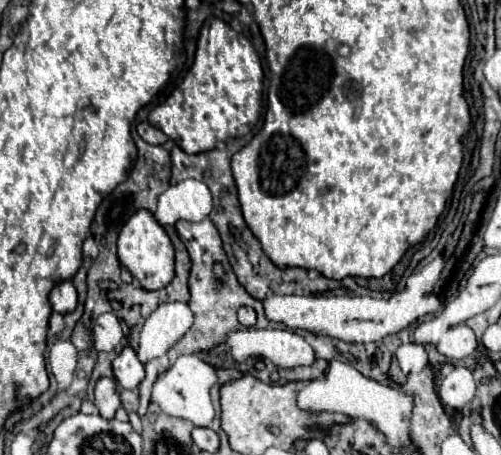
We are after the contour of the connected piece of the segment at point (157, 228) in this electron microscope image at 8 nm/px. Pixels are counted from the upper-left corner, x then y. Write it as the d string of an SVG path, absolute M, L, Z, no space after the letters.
M141 209L137 211L119 231L117 239L117 255L121 265L141 283L143 289L157 291L169 285L173 279L173 245L165 233L165 229L155 221L155 217Z

